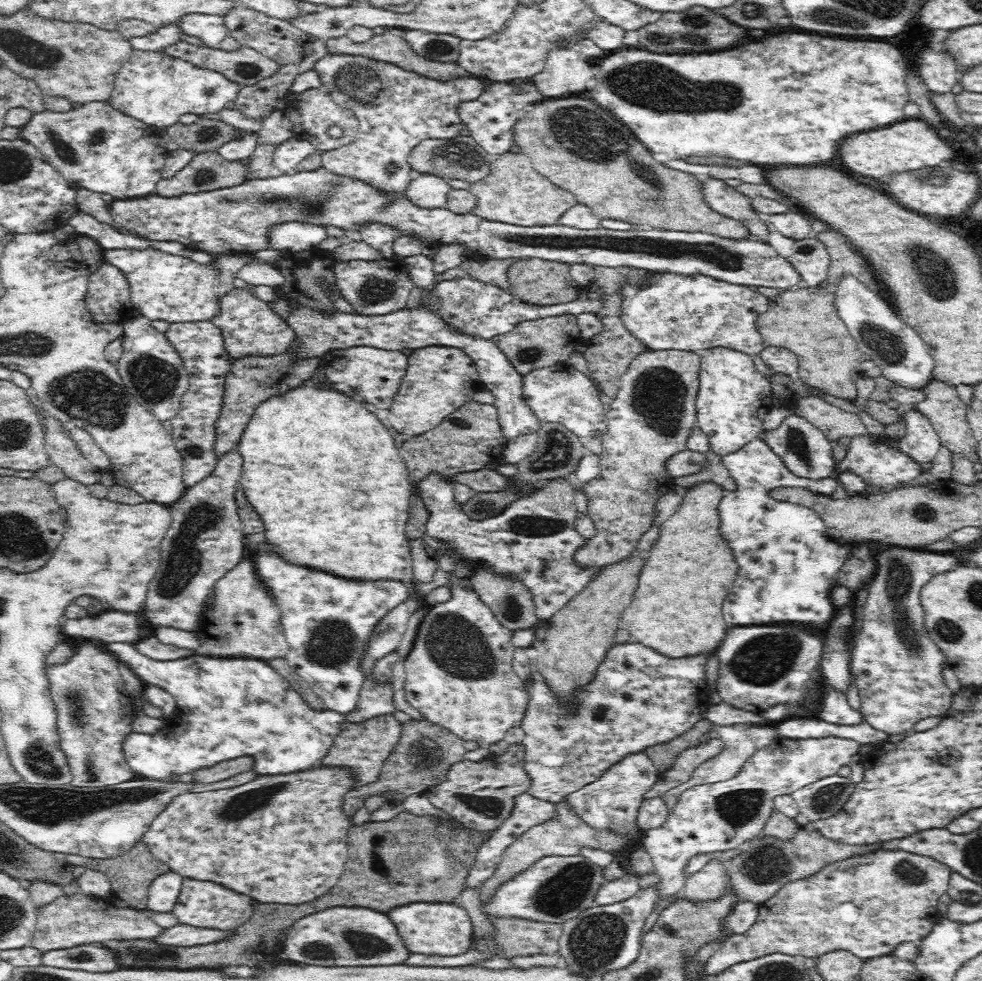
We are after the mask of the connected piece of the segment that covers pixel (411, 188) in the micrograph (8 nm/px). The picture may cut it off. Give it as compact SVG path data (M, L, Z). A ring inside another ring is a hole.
M421 173L408 183L405 196L422 209L446 209L447 192L450 189L450 185L440 176Z

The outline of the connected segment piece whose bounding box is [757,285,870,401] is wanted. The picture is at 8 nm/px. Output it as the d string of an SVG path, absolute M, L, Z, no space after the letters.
M804 285L795 288L796 296L786 296L785 291L779 291L773 297L769 298L769 309L759 315L757 330L763 336L763 342L766 346L776 346L790 349L797 357L799 368L797 375L807 382L811 387L817 387L824 393L834 395L838 398L853 401L858 394L858 377L862 374L862 363L870 360L870 356L864 354L860 348L857 348L855 341L846 334L845 326L834 326L834 306L828 306L826 300L814 300L812 292L815 287L806 288Z

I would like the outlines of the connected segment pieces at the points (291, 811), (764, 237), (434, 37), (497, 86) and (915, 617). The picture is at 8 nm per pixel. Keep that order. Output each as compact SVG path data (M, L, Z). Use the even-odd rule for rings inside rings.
M321 764L318 768L300 770L300 772L290 774L258 775L254 770L249 770L226 778L226 780L220 780L220 782L198 783L196 792L187 792L174 796L172 802L153 820L148 832L144 833L141 840L147 844L147 848L150 849L154 857L167 864L174 873L180 874L183 878L217 882L217 884L222 884L230 890L235 890L235 892L245 894L257 902L268 905L304 904L326 894L339 881L341 874L344 872L347 857L347 830L350 828L352 817L343 811L343 802L344 795L354 789L353 784L356 781L359 780L355 778L355 772L351 768Z
M704 176L702 178L702 194L712 210L743 222L749 228L752 238L768 242L770 225L758 219L758 212L751 206L751 198L738 192L724 180Z
M403 30L403 40L406 40L419 58L435 62L457 63L461 40L450 34L432 34L420 30Z
M532 80L490 81L487 89L476 100L462 102L457 112L478 145L490 154L501 155L515 144L513 126L518 122L526 105L543 101L545 98Z
M903 546L882 550L876 560L877 570L863 605L862 628L852 640L850 669L864 720L872 728L890 735L911 733L918 720L943 716L954 695L943 675L949 664L947 657L942 658L943 650L926 640L926 615L918 600L918 590L934 574L954 570L962 562L954 552L914 552L914 548L904 550Z

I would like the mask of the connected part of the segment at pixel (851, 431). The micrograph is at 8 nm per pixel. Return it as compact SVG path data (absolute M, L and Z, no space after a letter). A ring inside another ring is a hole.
M809 395L800 398L793 408L796 414L819 428L828 440L838 440L842 436L854 438L858 434L869 434L861 418L856 417L856 413L844 411L817 396Z

